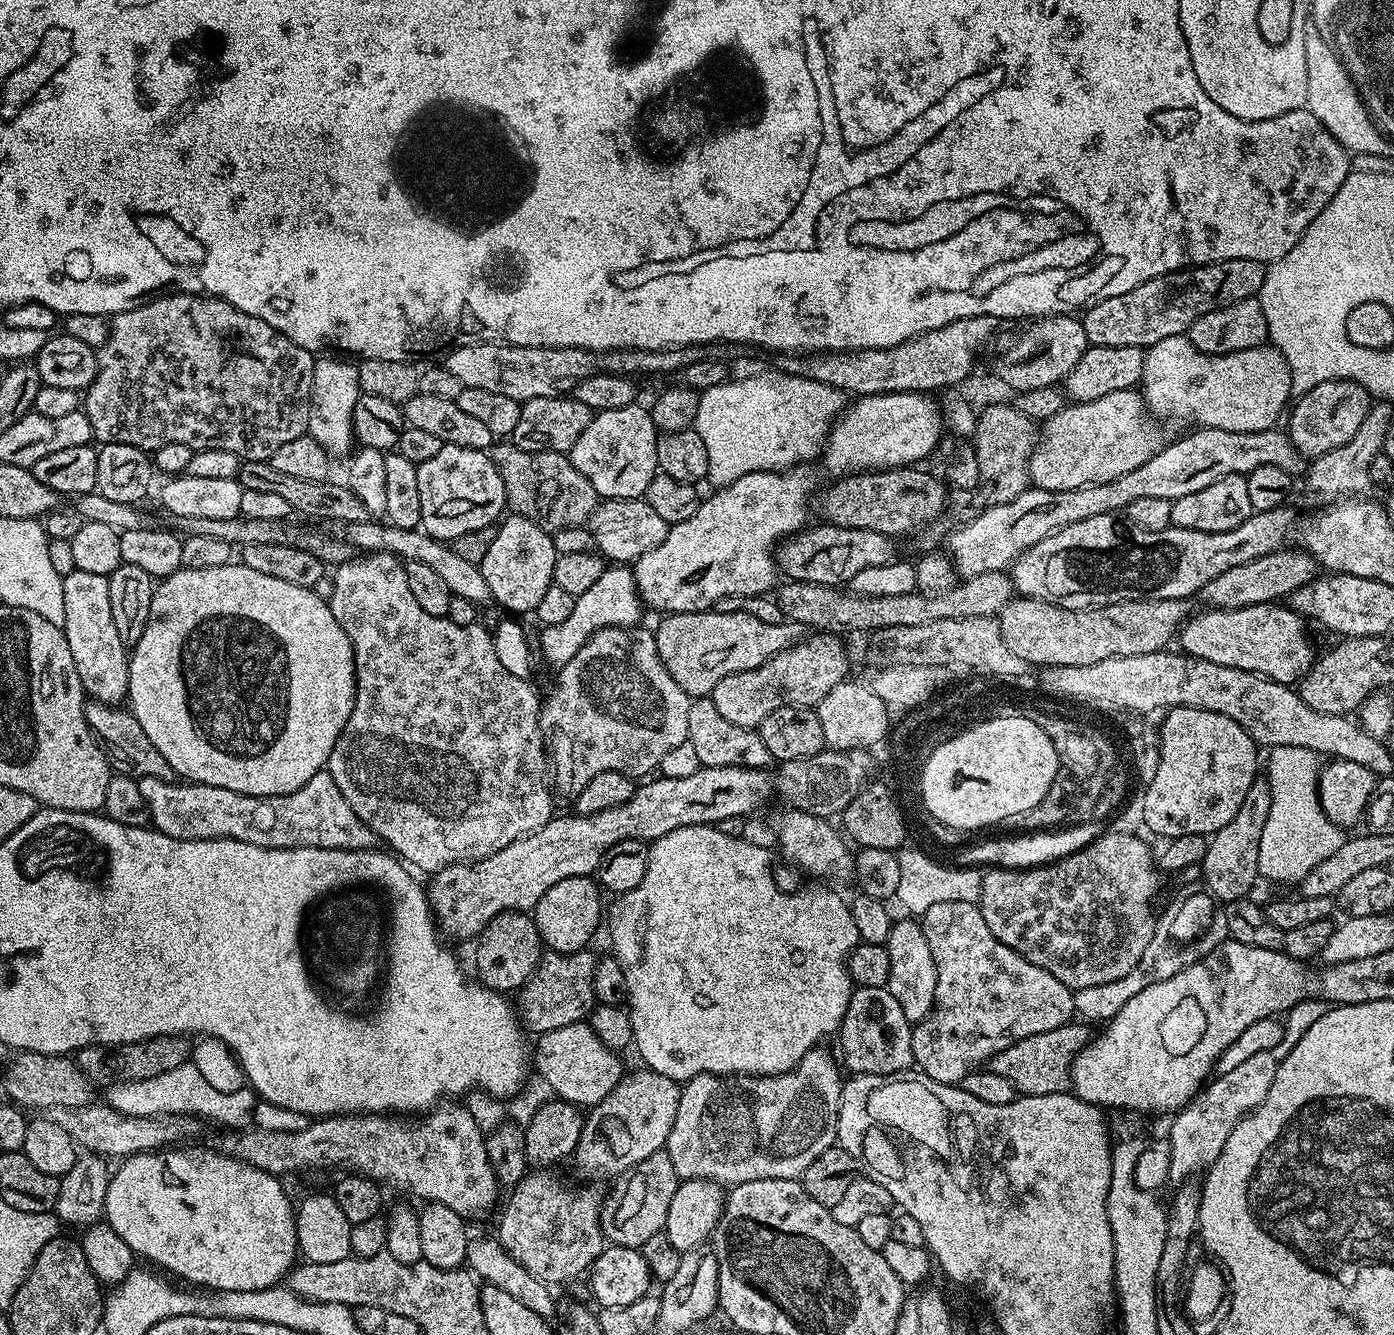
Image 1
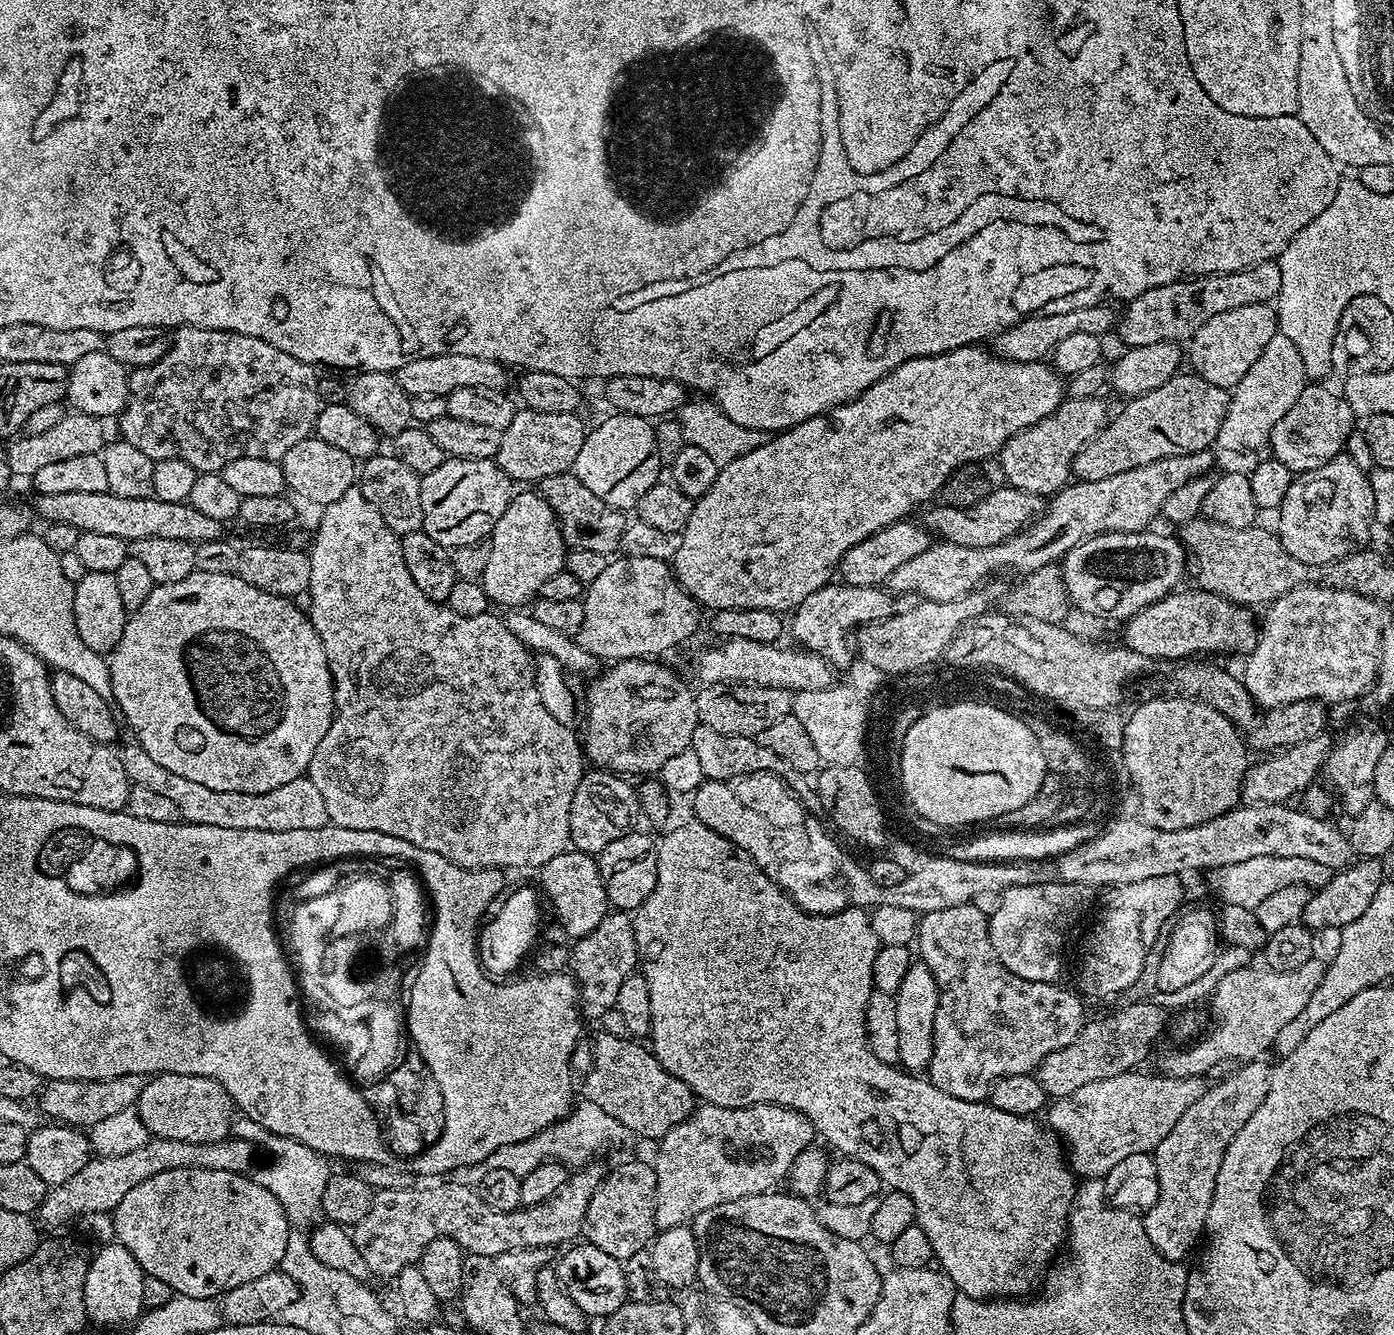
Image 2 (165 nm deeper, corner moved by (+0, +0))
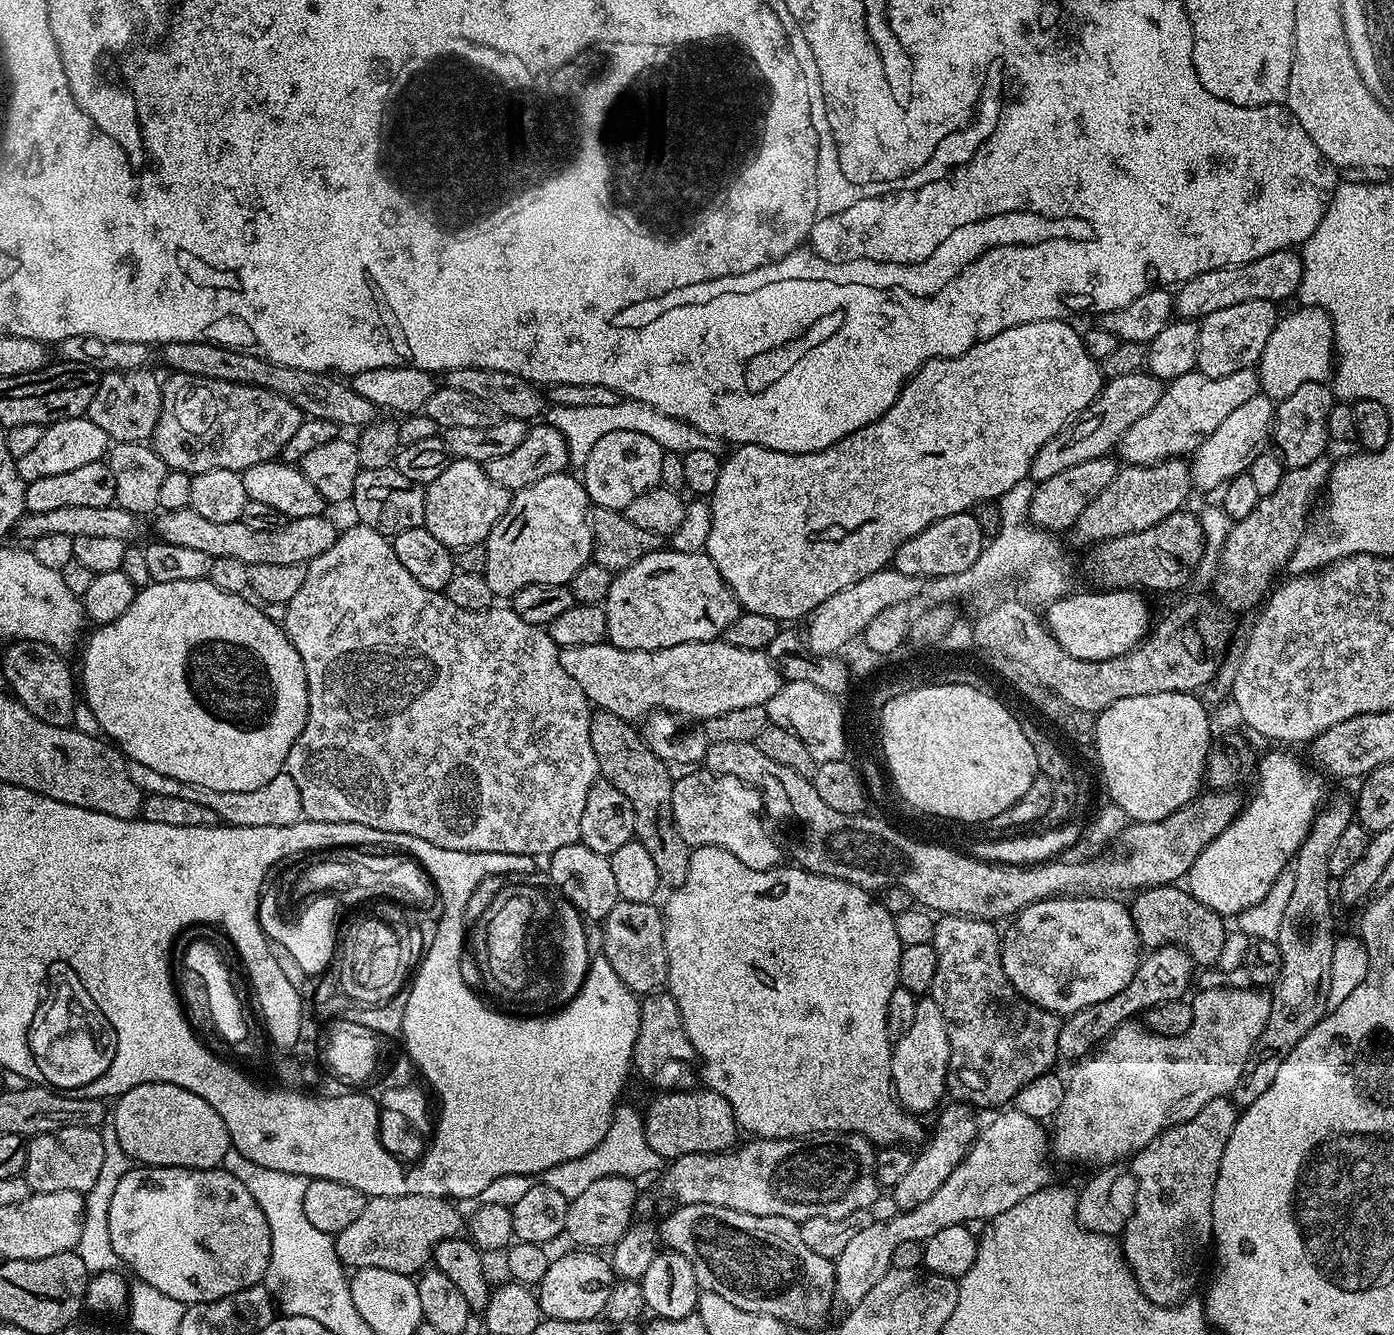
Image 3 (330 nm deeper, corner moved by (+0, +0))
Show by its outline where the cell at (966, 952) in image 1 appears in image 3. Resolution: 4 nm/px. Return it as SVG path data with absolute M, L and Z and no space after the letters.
M944 914L935 921L931 940L938 954L938 970L934 970L930 999L938 1002L938 1010L942 1010L942 1018L946 1018L950 1038L947 1095L953 1101L991 1110L1011 1105L1018 1090L1022 1090L1030 1078L1038 1078L1038 1074L1049 1071L1055 1065L1052 1063L1060 1056L1058 1034L1062 1023L1056 1013L1031 1004L1025 996L1018 994L1018 990L1014 990L1002 966L1002 932L996 928L999 927L993 921L980 920L976 916Z

